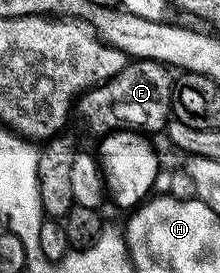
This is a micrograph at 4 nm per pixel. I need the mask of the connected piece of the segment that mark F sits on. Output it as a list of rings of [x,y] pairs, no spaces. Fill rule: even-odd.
[[[153,57],[132,60],[125,69],[104,84],[99,84],[86,91],[76,102],[76,116],[90,134],[103,136],[111,131],[131,130],[150,132],[165,131],[166,123],[171,117],[170,95],[175,79],[170,78],[171,71]]]

